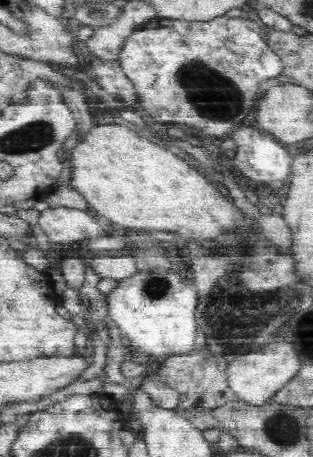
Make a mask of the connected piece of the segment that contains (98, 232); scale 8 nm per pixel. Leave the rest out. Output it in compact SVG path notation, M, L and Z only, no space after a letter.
M64 202L39 212L37 223L51 242L63 245L73 245L115 231L90 213L72 208Z

